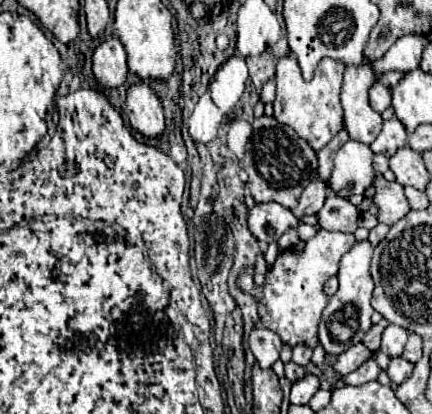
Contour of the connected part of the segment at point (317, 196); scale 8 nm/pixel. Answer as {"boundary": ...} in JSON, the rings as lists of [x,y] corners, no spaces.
{"boundary":[[[313,179],[305,191],[301,193],[299,205],[293,209],[293,213],[301,219],[303,215],[317,215],[323,201],[327,199],[327,183],[321,179]]]}

